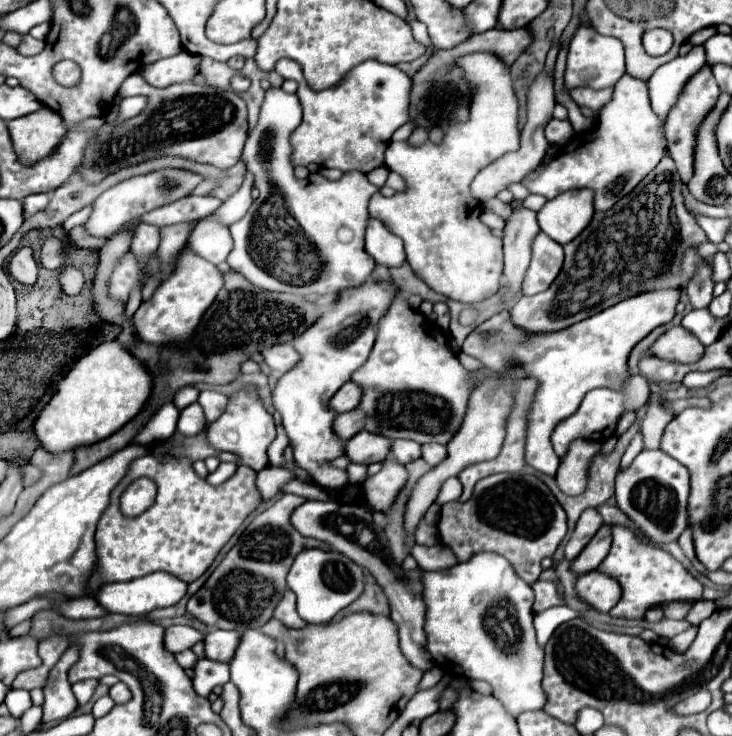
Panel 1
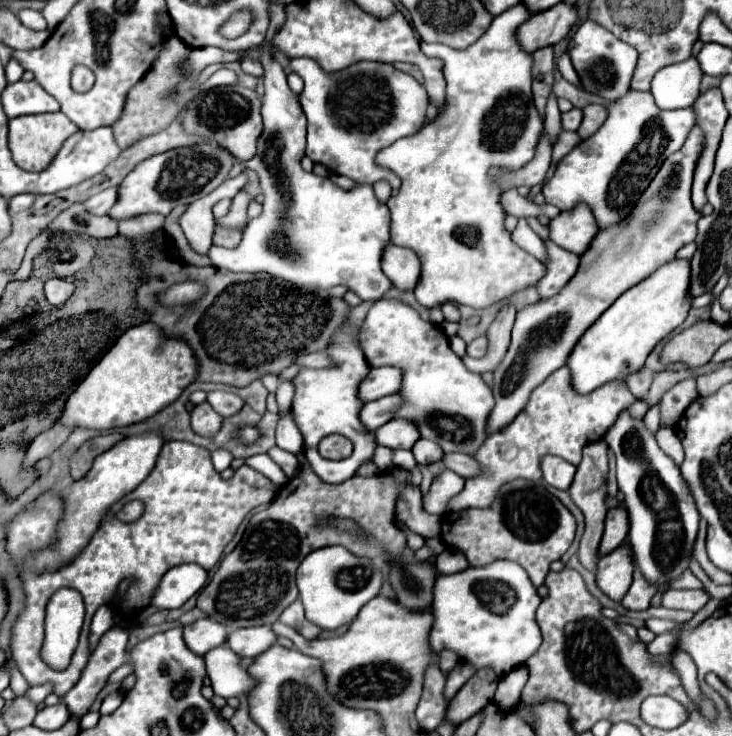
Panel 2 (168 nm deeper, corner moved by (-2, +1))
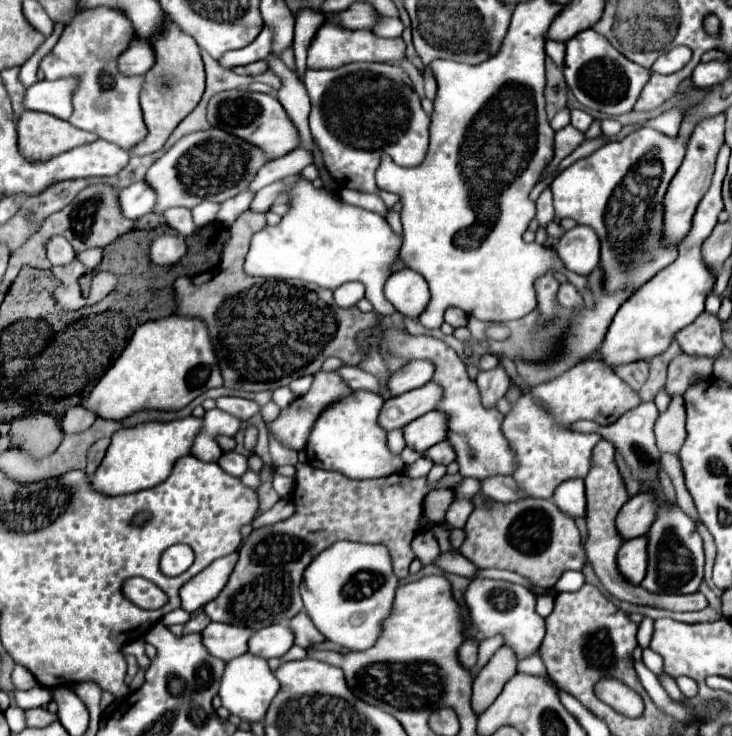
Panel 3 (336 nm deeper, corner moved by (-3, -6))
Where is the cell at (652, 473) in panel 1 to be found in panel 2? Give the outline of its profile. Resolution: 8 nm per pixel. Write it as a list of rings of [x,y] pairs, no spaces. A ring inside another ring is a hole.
[[[621,411],[605,433],[605,441],[617,457],[617,483],[629,511],[629,543],[633,547],[635,563],[649,583],[663,589],[689,569],[699,531],[699,511],[679,467],[659,449],[655,435],[645,427],[643,419],[633,419],[629,411]]]

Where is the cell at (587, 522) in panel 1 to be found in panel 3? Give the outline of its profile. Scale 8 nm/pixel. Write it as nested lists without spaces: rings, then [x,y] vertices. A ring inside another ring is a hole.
[[[600,440],[594,446],[594,454],[592,454],[592,468],[588,472],[588,476],[584,478],[586,482],[586,524],[588,524],[588,538],[586,538],[586,558],[592,564],[598,580],[602,582],[602,586],[618,600],[630,602],[630,604],[638,604],[638,606],[654,606],[654,608],[664,608],[664,610],[672,610],[672,612],[688,612],[688,610],[702,610],[708,606],[704,594],[694,592],[694,594],[686,594],[686,596],[676,596],[676,594],[652,594],[648,590],[644,590],[642,586],[632,586],[628,584],[616,570],[616,552],[622,544],[616,526],[614,526],[614,518],[618,514],[618,510],[622,508],[622,504],[628,500],[624,482],[618,474],[616,462],[614,462],[614,446],[606,440]]]

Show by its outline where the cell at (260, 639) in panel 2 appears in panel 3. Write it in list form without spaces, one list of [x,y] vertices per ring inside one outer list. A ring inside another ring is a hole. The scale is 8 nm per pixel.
[[[274,624],[250,636],[248,652],[260,658],[266,658],[266,660],[282,658],[290,650],[292,644],[294,644],[294,634],[290,632],[290,628],[282,624]]]

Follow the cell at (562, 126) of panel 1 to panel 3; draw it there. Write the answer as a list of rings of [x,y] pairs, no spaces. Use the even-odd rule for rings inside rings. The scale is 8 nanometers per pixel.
[[[572,110],[572,126],[576,128],[576,130],[580,130],[580,132],[586,132],[588,130],[588,126],[592,124],[592,116],[590,114],[586,114],[584,110]]]

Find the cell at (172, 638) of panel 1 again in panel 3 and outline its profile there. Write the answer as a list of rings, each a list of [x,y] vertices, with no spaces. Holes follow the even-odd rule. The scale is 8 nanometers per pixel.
[[[212,622],[202,630],[202,644],[212,656],[228,662],[230,658],[242,656],[248,650],[250,634],[252,632],[246,628]]]

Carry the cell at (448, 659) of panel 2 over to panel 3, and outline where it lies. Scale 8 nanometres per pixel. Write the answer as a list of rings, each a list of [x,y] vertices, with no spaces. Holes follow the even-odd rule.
[[[466,640],[460,648],[458,648],[458,662],[470,670],[476,664],[476,652],[478,652],[478,644],[472,640]]]

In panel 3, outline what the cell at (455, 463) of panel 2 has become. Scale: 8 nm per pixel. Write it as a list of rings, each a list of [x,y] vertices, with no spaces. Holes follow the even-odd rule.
[[[502,476],[484,478],[484,480],[480,480],[480,484],[482,484],[480,492],[484,496],[496,500],[496,502],[516,502],[518,498],[526,496],[526,494],[518,492],[518,488],[514,486],[514,478],[512,476],[506,476],[506,478],[502,478]],[[514,488],[516,488],[516,492],[514,492]]]

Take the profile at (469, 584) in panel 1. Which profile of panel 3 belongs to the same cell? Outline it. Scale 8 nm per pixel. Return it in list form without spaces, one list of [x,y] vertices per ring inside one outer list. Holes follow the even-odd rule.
[[[474,578],[464,590],[464,602],[468,606],[468,622],[464,624],[464,638],[482,642],[486,638],[502,634],[504,646],[510,646],[516,654],[516,660],[532,656],[544,638],[544,618],[536,612],[536,596],[532,590],[512,584],[506,580],[486,580]]]

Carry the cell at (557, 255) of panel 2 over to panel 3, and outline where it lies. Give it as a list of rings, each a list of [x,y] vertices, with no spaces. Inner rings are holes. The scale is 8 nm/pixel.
[[[570,282],[560,284],[558,294],[556,294],[556,300],[558,300],[558,304],[564,306],[564,308],[576,308],[576,306],[582,304],[582,296],[578,294],[576,286],[570,284]]]

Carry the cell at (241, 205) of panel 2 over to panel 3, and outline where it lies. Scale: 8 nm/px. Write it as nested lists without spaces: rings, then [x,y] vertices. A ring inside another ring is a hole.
[[[274,182],[274,184],[258,190],[256,196],[254,196],[254,200],[252,200],[252,204],[250,204],[250,210],[254,210],[254,212],[266,212],[272,206],[274,198],[278,194],[282,194],[284,190],[286,190],[284,182]]]

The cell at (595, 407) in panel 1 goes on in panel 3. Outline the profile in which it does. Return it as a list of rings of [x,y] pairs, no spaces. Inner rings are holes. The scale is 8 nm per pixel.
[[[584,360],[562,376],[524,394],[502,422],[502,432],[518,458],[518,466],[512,474],[518,488],[534,498],[552,498],[552,492],[560,482],[584,478],[590,470],[592,448],[602,436],[574,432],[570,426],[578,420],[592,420],[600,426],[612,424],[640,402],[638,392],[598,360]]]

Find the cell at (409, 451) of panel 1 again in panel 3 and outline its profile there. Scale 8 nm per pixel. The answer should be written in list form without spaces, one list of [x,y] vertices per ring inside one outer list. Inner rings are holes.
[[[448,442],[434,444],[430,450],[424,452],[424,456],[430,458],[434,464],[444,464],[444,466],[448,466],[450,462],[454,462],[454,458],[456,458],[456,454],[454,454],[454,450],[450,450]]]

